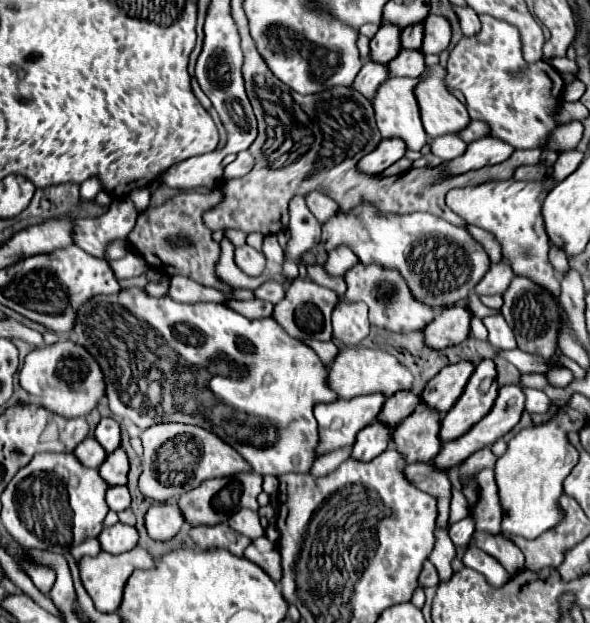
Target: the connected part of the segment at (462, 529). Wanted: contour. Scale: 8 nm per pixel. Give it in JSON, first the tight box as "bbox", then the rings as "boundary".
{"bbox":[448,517,474,547],"boundary":[[[466,517],[466,519],[450,525],[448,533],[450,533],[450,539],[456,547],[466,547],[468,541],[472,539],[472,533],[474,533],[474,521],[470,517]]]}

